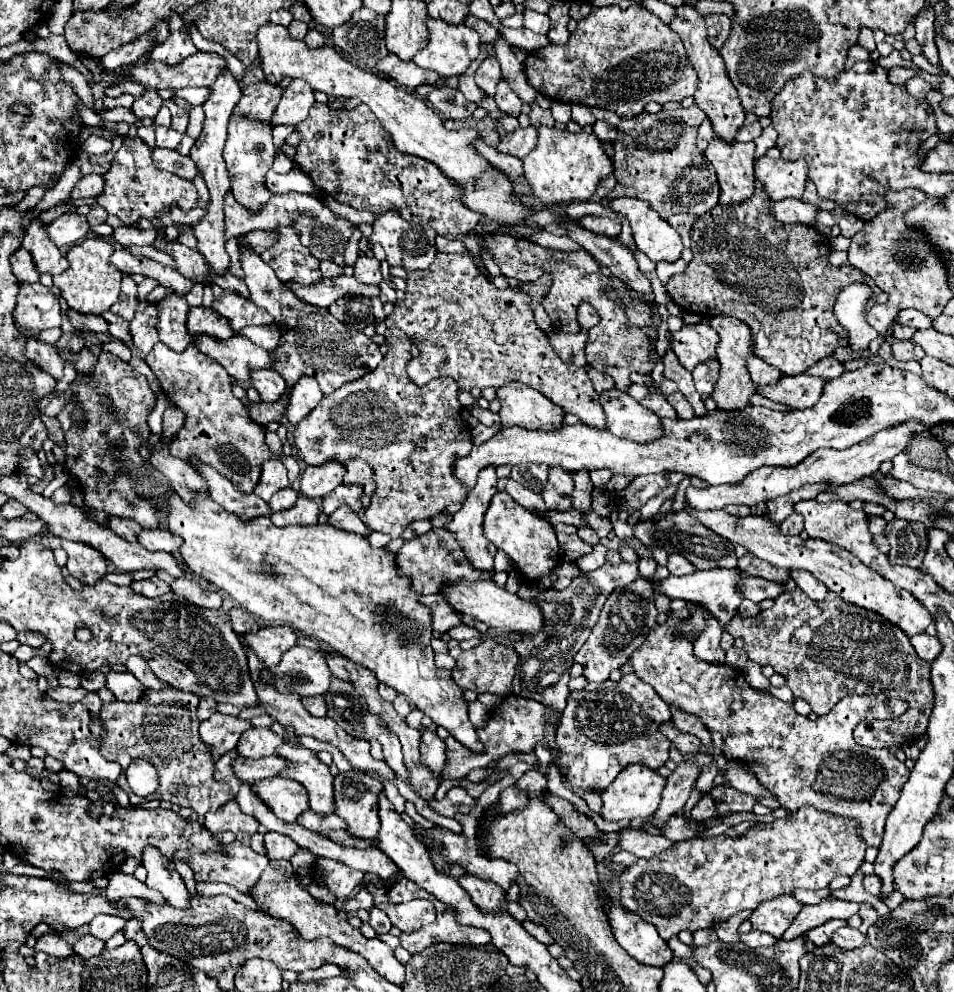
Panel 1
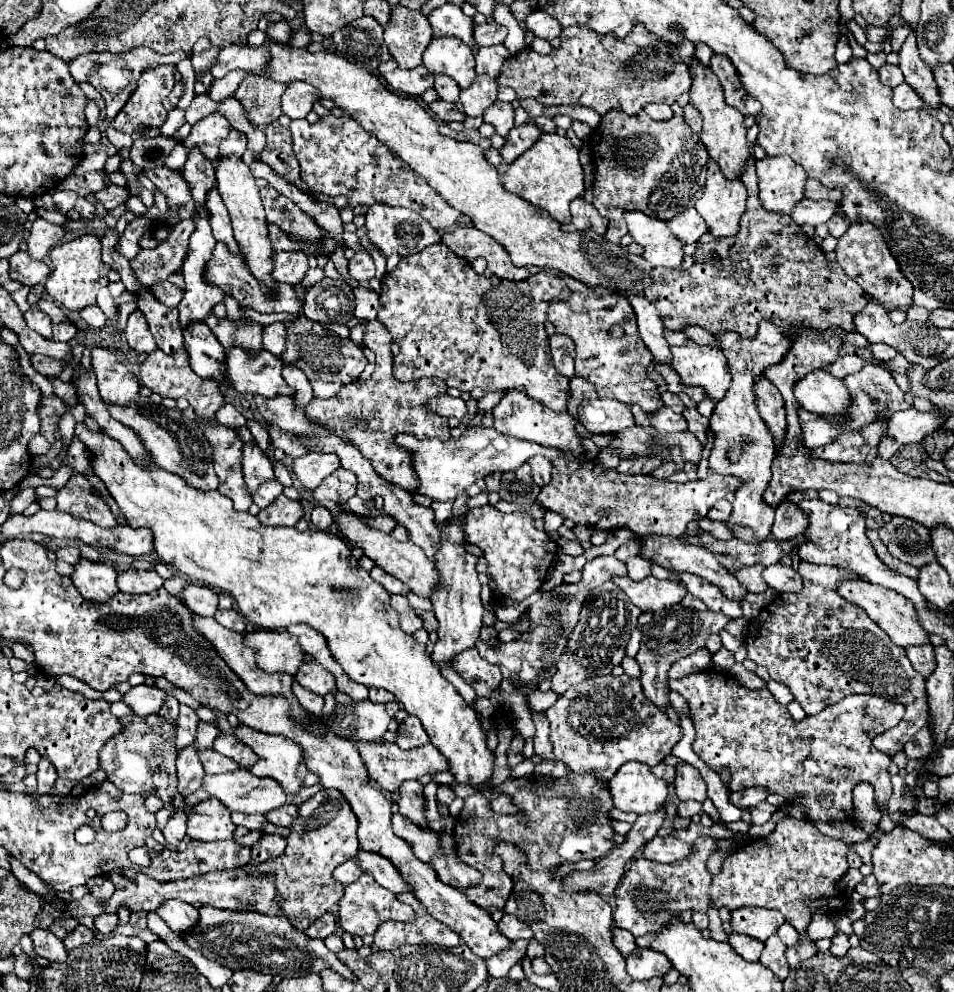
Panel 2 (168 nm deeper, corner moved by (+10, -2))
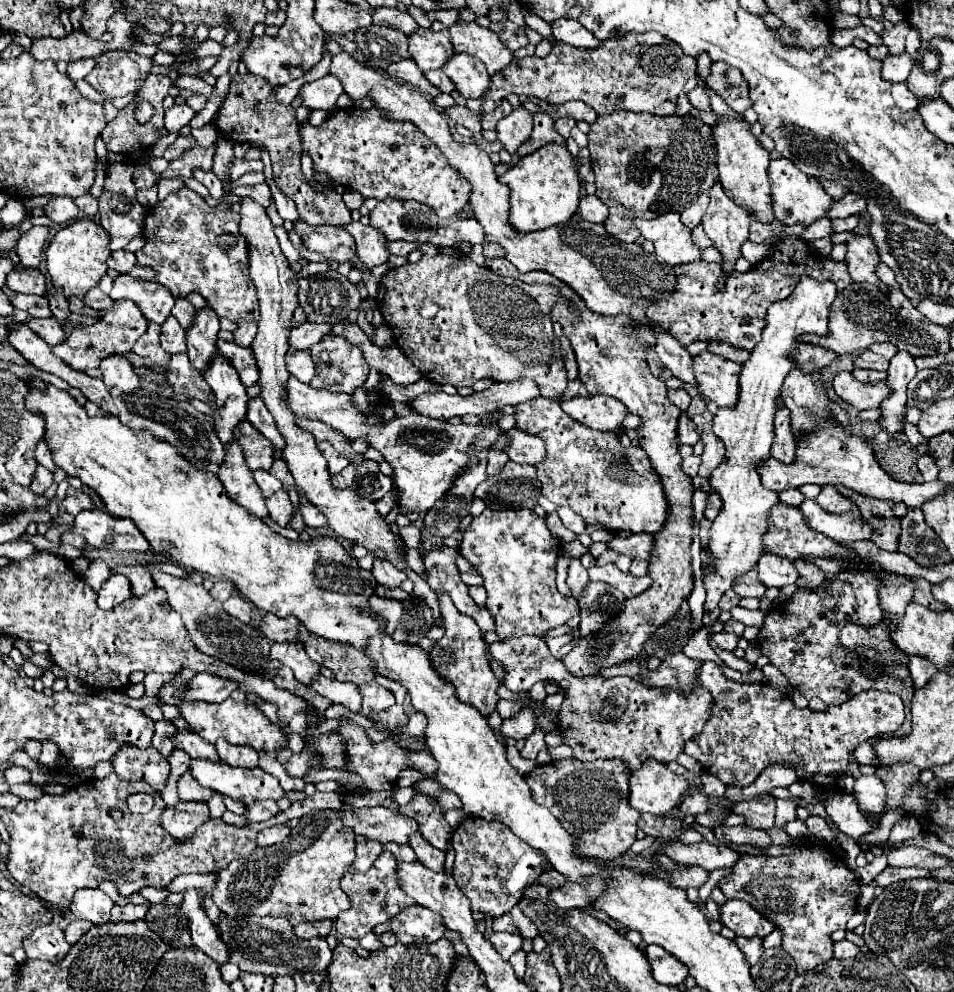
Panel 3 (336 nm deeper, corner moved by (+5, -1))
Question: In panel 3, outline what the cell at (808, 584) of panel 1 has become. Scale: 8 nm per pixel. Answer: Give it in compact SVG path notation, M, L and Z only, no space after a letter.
M764 553L762 559L758 561L758 579L766 585L766 587L784 587L790 583L796 583L798 573L792 561L786 561L778 555L772 553Z

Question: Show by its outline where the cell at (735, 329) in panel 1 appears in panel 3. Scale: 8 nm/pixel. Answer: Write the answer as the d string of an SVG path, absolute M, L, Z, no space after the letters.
M800 277L796 289L786 297L784 301L776 301L774 305L768 307L766 313L766 329L762 331L762 341L750 351L750 358L740 373L740 399L734 407L728 409L718 409L714 415L714 435L724 443L726 447L726 461L718 465L710 477L710 489L716 491L722 499L722 509L718 517L712 523L710 529L710 541L706 547L706 555L714 557L714 565L706 565L702 569L702 579L706 587L706 603L704 603L704 613L710 613L712 609L718 607L720 597L732 587L732 583L748 573L756 563L758 557L762 555L762 535L766 533L766 517L774 505L778 505L778 495L770 489L764 489L760 483L760 475L756 471L756 463L770 457L770 447L774 441L774 401L780 395L780 387L784 383L784 377L790 373L794 363L788 359L788 353L792 353L800 343L796 341L798 335L806 333L816 333L816 335L826 335L828 333L828 307L836 299L836 285L832 281L816 281L812 277Z

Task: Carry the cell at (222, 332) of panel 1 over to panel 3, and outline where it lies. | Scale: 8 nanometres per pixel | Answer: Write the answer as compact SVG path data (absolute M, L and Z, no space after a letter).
M214 355L214 361L208 365L204 379L210 385L216 403L216 413L212 415L214 431L226 447L238 441L238 425L242 419L246 419L248 395L230 361L218 355Z

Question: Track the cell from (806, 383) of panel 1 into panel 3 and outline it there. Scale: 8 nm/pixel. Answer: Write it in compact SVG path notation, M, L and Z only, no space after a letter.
M844 371L834 377L834 391L836 395L846 403L852 405L854 409L876 409L880 403L890 397L890 387L886 381L880 383L862 383L852 377L852 373Z

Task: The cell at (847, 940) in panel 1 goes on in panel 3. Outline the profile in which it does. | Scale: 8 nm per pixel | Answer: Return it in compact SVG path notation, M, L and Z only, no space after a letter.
M848 939L834 943L834 957L836 959L852 959L852 957L856 957L858 951L860 951L860 947L850 943Z

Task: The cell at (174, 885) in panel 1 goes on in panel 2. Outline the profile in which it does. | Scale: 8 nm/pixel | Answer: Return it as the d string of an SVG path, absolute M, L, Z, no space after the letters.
M169 900L169 902L163 902L159 908L157 908L157 914L169 924L169 928L175 932L175 934L183 934L187 932L199 918L197 914L197 908L187 904L187 902L177 902L177 900Z

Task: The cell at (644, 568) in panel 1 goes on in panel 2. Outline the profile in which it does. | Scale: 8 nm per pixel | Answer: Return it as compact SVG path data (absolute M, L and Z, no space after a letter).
M629 558L627 562L627 576L633 580L645 580L651 576L651 562L645 558Z

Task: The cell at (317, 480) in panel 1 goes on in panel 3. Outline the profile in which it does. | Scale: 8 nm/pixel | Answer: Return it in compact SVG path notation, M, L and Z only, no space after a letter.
M322 441L322 443L318 443L318 447L320 447L320 451L322 451L322 455L326 457L326 461L328 461L328 471L330 471L330 475L334 475L334 473L338 473L338 471L342 471L350 461L338 451L338 449L334 449L328 441Z

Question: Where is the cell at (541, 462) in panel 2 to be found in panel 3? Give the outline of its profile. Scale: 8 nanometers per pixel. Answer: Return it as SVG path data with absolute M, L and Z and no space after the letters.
M510 429L508 433L510 433L510 445L506 445L506 453L510 455L510 461L538 465L544 459L546 449L542 445L542 439L530 433L522 433L520 429Z

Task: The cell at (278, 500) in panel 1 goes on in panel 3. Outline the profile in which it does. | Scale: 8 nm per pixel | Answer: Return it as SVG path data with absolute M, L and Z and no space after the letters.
M258 469L258 473L254 473L254 479L256 479L258 487L262 489L264 497L270 497L270 495L274 495L278 489L282 489L282 483L280 483L274 475L270 475L268 471L262 473L262 469Z

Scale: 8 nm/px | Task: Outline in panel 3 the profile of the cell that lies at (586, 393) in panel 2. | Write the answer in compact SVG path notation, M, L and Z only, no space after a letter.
M574 379L574 381L568 383L566 393L562 395L562 401L568 401L568 399L572 399L572 397L586 397L586 395L588 395L588 391L586 391L586 387L582 385L582 381L580 381L580 379Z

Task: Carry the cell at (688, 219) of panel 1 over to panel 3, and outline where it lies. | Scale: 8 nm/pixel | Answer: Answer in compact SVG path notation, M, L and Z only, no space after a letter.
M702 193L702 195L700 195L700 199L698 199L696 203L688 205L688 207L680 213L680 215L682 215L682 223L684 223L688 229L694 229L696 225L700 225L702 217L704 217L704 213L706 213L708 201L710 201L708 193Z

